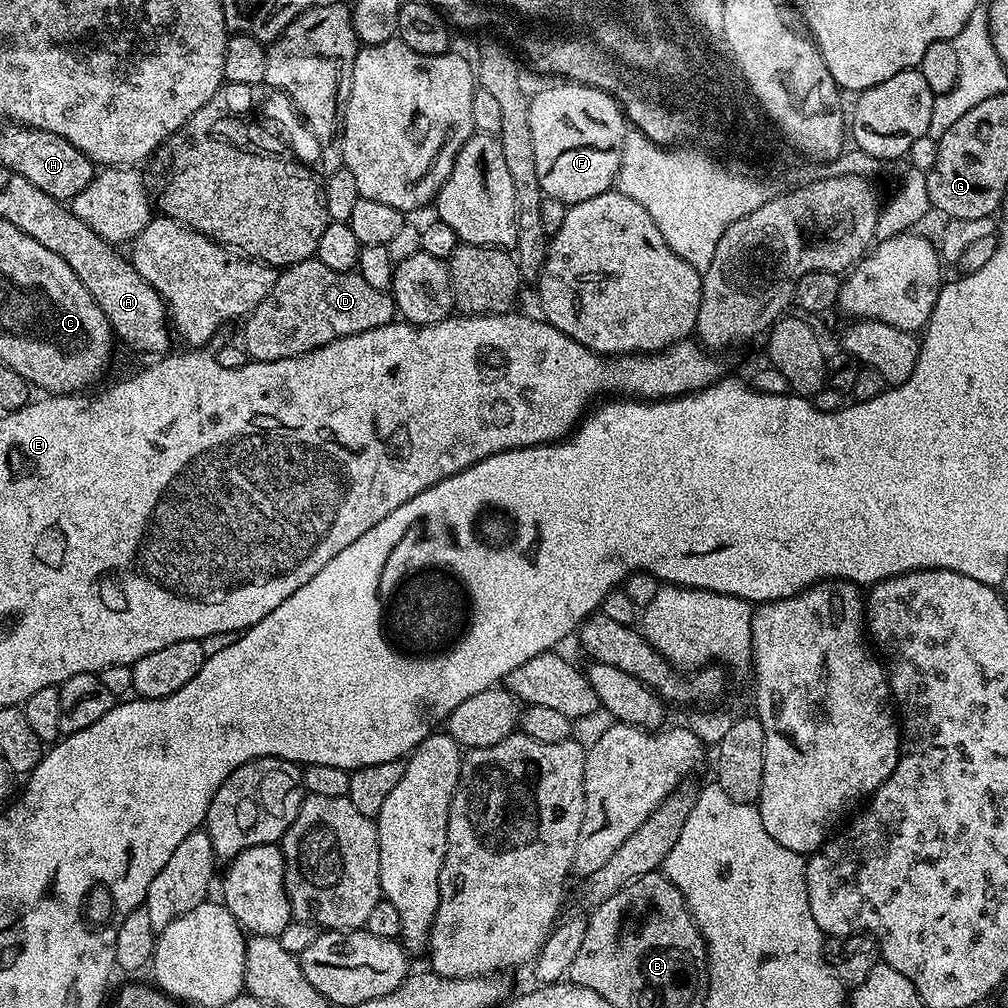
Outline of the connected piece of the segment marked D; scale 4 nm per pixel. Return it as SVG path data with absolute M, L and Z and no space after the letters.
M313 258L288 265L277 275L266 298L245 319L242 343L251 361L280 361L318 349L338 337L389 324L395 316L389 291L375 289L357 272L331 270Z

